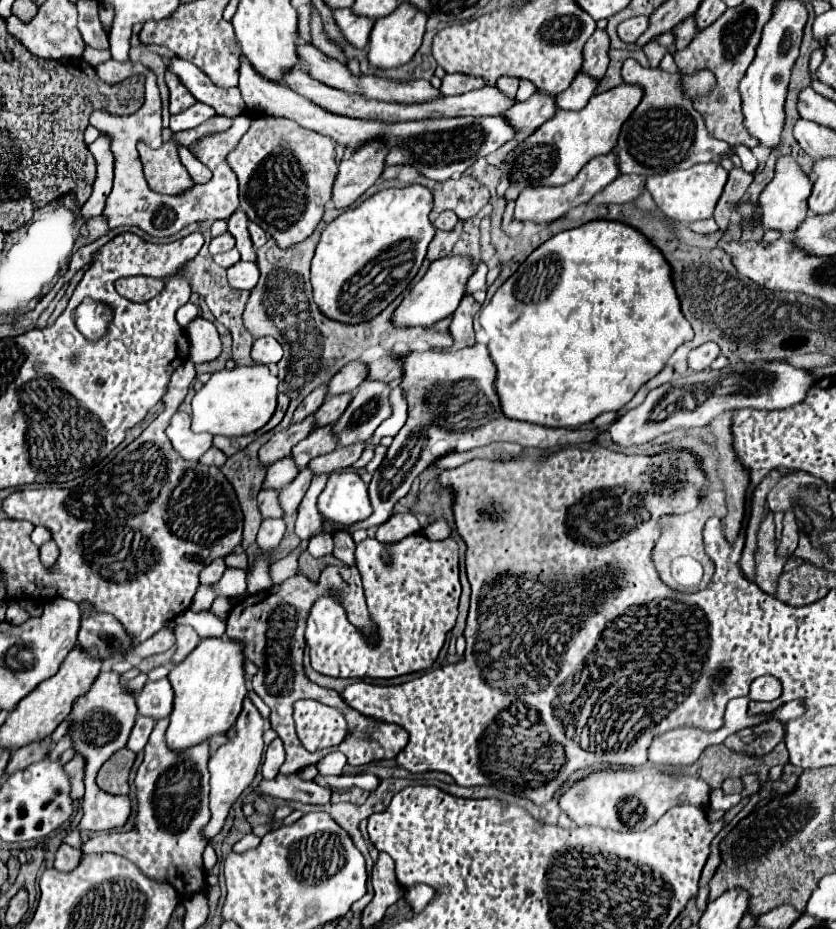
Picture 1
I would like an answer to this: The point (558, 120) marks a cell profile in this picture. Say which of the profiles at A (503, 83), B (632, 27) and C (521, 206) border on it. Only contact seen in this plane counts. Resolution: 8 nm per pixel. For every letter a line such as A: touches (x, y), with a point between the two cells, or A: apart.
A: apart
B: apart
C: touches (572, 178)

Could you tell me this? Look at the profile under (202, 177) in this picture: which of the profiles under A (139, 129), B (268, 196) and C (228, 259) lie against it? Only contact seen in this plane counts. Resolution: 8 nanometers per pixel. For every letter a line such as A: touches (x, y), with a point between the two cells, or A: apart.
A: touches (204, 165)
B: apart
C: apart

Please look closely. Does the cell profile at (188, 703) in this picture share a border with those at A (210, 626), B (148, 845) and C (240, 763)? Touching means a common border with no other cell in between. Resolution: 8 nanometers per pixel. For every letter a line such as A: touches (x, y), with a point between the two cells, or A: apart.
A: touches (213, 637)
B: touches (181, 749)
C: touches (240, 711)

